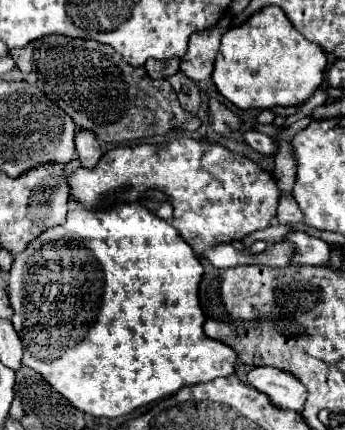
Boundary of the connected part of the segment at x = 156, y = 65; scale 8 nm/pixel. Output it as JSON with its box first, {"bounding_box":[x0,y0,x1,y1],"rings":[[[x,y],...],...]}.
{"bounding_box":[144,58,180,78],"rings":[[[170,58],[170,60],[148,60],[144,64],[148,70],[150,78],[168,78],[180,70],[180,58]]]}

